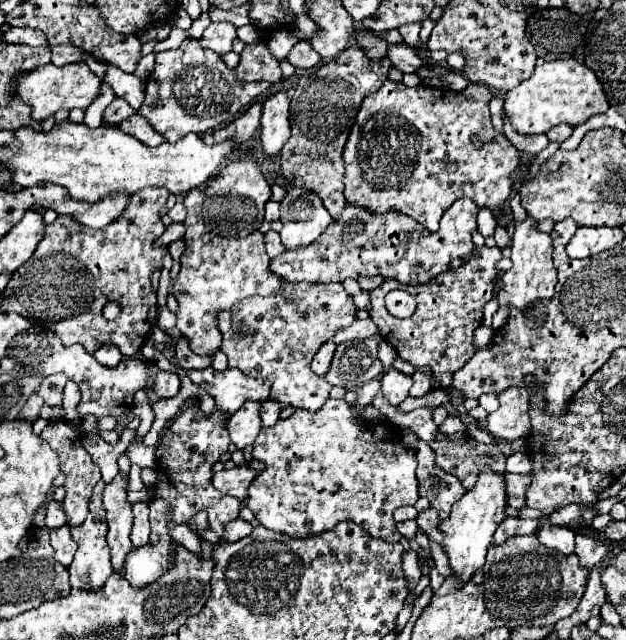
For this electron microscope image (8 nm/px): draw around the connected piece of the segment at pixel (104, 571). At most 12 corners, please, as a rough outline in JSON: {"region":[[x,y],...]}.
{"region":[[95,484],[89,514],[69,526],[79,544],[71,586],[97,590],[113,574],[107,520]]}

